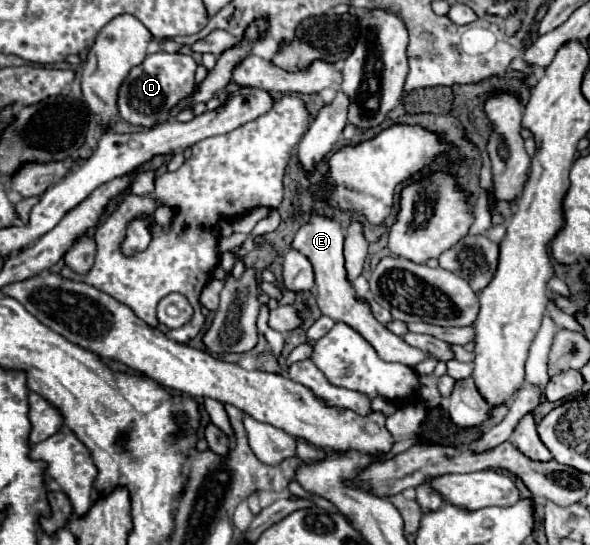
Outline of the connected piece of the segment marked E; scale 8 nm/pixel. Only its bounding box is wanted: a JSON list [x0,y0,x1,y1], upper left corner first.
[292,212,432,368]

